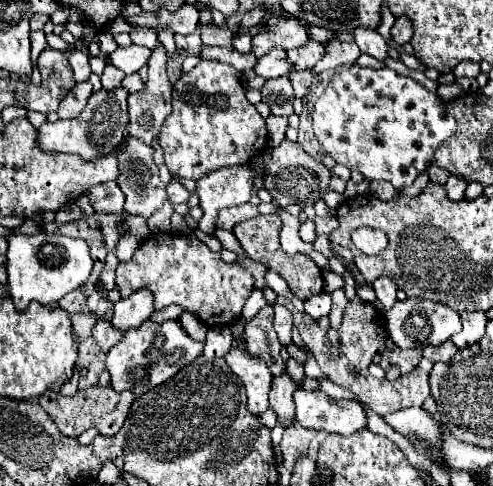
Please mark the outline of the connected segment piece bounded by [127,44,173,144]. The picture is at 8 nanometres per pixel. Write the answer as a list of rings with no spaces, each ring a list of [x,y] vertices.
[[[159,44],[153,50],[149,64],[147,64],[149,66],[149,80],[145,82],[145,88],[139,94],[131,94],[129,100],[127,100],[129,102],[129,134],[139,138],[145,144],[153,144],[153,140],[157,140],[157,134],[159,134],[165,118],[171,114],[173,86],[169,82],[165,64],[167,64],[167,54],[165,54],[165,48]]]

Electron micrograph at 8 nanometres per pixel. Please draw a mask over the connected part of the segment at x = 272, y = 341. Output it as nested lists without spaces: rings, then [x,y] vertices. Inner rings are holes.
[[[265,306],[249,324],[245,326],[245,338],[247,338],[247,354],[253,358],[261,358],[273,376],[283,374],[285,362],[281,358],[281,344],[277,340],[275,328],[273,328],[273,306]]]

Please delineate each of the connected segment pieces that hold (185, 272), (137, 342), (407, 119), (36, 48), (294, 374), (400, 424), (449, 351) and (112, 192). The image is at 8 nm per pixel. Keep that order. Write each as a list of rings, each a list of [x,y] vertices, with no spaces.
[[[151,234],[135,250],[129,262],[119,262],[115,284],[121,298],[129,298],[135,290],[147,288],[153,294],[155,310],[179,304],[207,326],[227,326],[243,310],[253,290],[253,276],[235,264],[227,264],[217,252],[211,252],[195,234]]]
[[[151,320],[143,322],[143,326],[135,330],[123,332],[123,338],[119,344],[115,344],[107,352],[107,372],[111,376],[109,386],[115,392],[131,390],[135,396],[145,394],[147,390],[159,386],[161,382],[169,380],[175,372],[179,372],[183,366],[187,366],[193,358],[197,358],[203,350],[201,342],[191,340],[177,320],[167,320],[163,324],[155,324]]]
[[[359,64],[343,66],[329,69],[329,72],[321,72],[321,74],[315,76],[315,81],[311,86],[315,86],[315,84],[321,86],[323,92],[321,92],[315,100],[311,100],[311,96],[309,96],[311,87],[308,93],[305,94],[303,97],[303,112],[300,115],[299,126],[301,126],[303,120],[309,120],[311,126],[313,126],[313,134],[315,134],[315,138],[319,140],[319,150],[321,150],[325,156],[331,156],[337,164],[343,164],[343,166],[347,166],[349,170],[357,170],[357,172],[361,172],[361,174],[365,176],[365,180],[385,180],[385,182],[391,182],[393,188],[397,188],[397,190],[399,190],[399,188],[405,188],[405,186],[411,186],[411,184],[415,182],[415,178],[431,166],[435,150],[437,150],[445,140],[449,140],[449,138],[455,134],[455,130],[457,130],[457,122],[455,122],[455,118],[445,110],[445,106],[443,106],[443,102],[441,102],[441,98],[439,98],[437,94],[429,92],[423,84],[419,84],[419,82],[407,78],[407,76],[397,74],[397,72],[391,70],[391,68],[379,68],[379,70],[375,70],[375,68],[367,68],[367,66],[359,66]]]
[[[42,30],[30,32],[31,60],[36,63],[40,53],[48,46],[45,33]]]
[[[289,358],[289,360],[287,360],[287,374],[291,374],[291,378],[295,378],[297,386],[301,386],[305,374],[303,374],[303,366],[301,366],[295,358]]]
[[[405,408],[399,412],[385,414],[383,420],[393,426],[397,432],[401,432],[405,438],[417,436],[431,444],[431,454],[437,462],[443,462],[441,454],[441,430],[437,426],[437,420],[429,416],[423,408]]]
[[[447,340],[447,342],[443,342],[443,346],[427,346],[423,350],[423,356],[429,358],[431,362],[447,362],[447,360],[451,360],[451,356],[455,352],[457,352],[457,346],[451,340]]]
[[[103,182],[95,186],[95,190],[91,190],[87,198],[95,212],[103,212],[103,214],[123,212],[123,192],[119,190],[119,186],[115,186],[115,182]]]

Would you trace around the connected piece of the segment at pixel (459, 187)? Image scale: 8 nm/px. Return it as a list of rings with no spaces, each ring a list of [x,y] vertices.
[[[449,178],[445,182],[445,190],[447,190],[447,196],[451,200],[461,200],[463,194],[465,194],[465,188],[467,188],[467,182],[463,182],[459,178]]]

